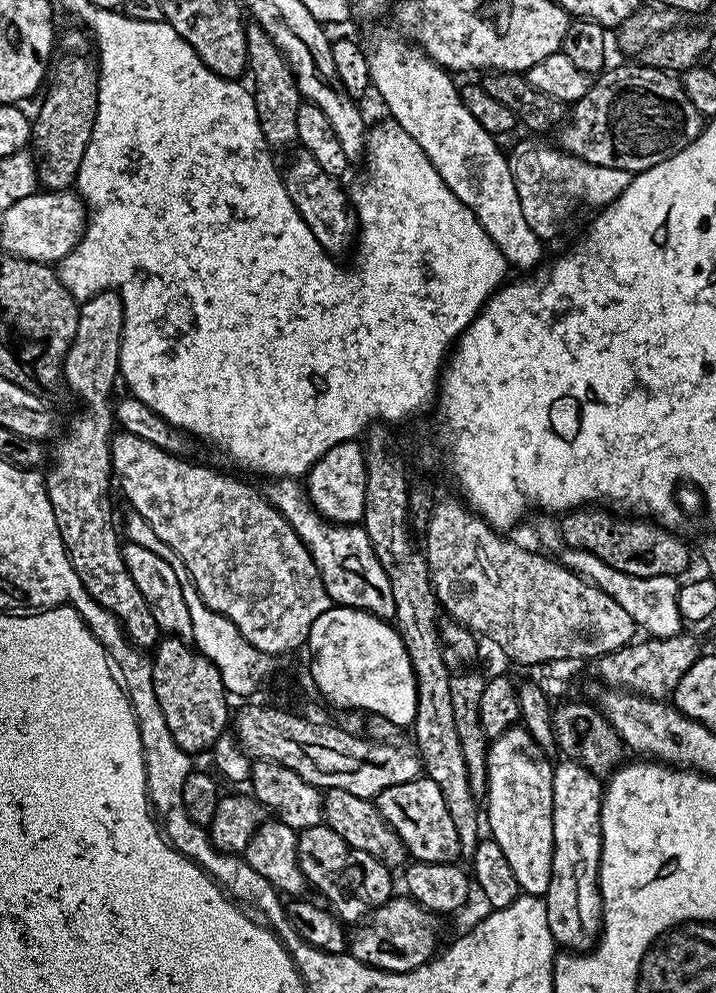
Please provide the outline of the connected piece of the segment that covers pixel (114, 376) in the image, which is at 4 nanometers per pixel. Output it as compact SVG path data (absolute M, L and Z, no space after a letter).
M115 290L99 292L83 301L79 310L78 330L64 356L62 380L65 385L68 383L69 390L81 400L81 404L68 424L68 433L50 448L44 488L48 491L64 549L68 551L70 562L90 598L114 614L124 635L137 648L152 650L160 643L162 633L158 622L154 622L154 614L150 614L150 606L146 606L146 598L142 598L138 586L134 586L134 578L130 578L130 570L126 570L122 540L120 536L120 540L116 537L112 500L108 497L108 483L114 480L110 454L114 408L110 401L113 399L112 387L116 380L118 384L120 376L124 329L122 298Z

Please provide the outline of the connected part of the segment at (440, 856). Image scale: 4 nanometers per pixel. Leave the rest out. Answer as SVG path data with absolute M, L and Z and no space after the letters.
M417 778L390 786L375 796L374 803L382 818L396 831L398 838L402 838L413 861L451 864L461 859L458 830L454 830L454 821L450 818L450 810L446 810L442 790L438 790L432 780Z

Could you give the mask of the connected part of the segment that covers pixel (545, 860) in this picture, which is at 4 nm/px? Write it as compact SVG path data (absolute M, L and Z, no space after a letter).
M513 726L488 745L488 808L486 804L486 828L490 838L502 846L502 854L506 854L506 862L510 862L510 870L514 870L514 878L518 878L521 893L526 896L543 896L548 893L552 859L554 858L554 798L552 797L552 769L554 767L549 753L542 751L534 742L534 738L523 726Z

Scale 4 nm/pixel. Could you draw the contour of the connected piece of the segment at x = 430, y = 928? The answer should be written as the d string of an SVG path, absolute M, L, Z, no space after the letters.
M404 894L393 895L390 902L386 902L381 908L371 909L366 919L351 929L348 952L354 958L358 958L358 962L368 964L371 968L381 968L387 972L413 972L415 968L425 967L437 955L440 920L441 917L437 913L428 912L417 900Z

